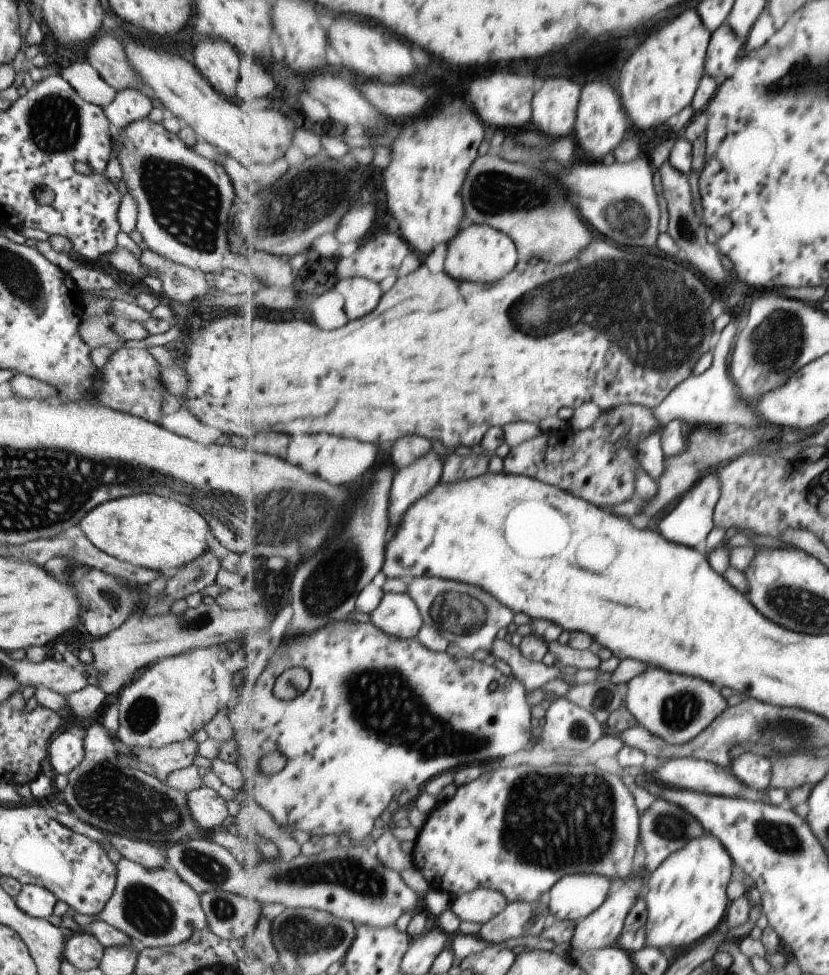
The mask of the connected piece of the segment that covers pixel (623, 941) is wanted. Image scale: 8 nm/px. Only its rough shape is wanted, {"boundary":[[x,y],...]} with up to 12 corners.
{"boundary":[[648,904],[634,905],[619,946],[637,952],[648,946]]}

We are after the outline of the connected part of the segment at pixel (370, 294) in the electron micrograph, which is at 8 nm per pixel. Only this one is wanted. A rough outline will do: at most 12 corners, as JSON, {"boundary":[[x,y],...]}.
{"boundary":[[365,277],[339,279],[351,320],[371,314],[384,295]]}

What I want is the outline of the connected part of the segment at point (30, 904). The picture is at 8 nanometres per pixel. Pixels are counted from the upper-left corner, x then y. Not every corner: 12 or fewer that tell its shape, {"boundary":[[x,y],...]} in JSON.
{"boundary":[[23,884],[13,900],[26,915],[45,919],[56,898]]}

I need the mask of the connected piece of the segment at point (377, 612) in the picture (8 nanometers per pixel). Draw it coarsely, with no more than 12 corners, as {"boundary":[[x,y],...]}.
{"boundary":[[386,592],[369,616],[377,628],[417,638],[425,624],[407,593]]}

